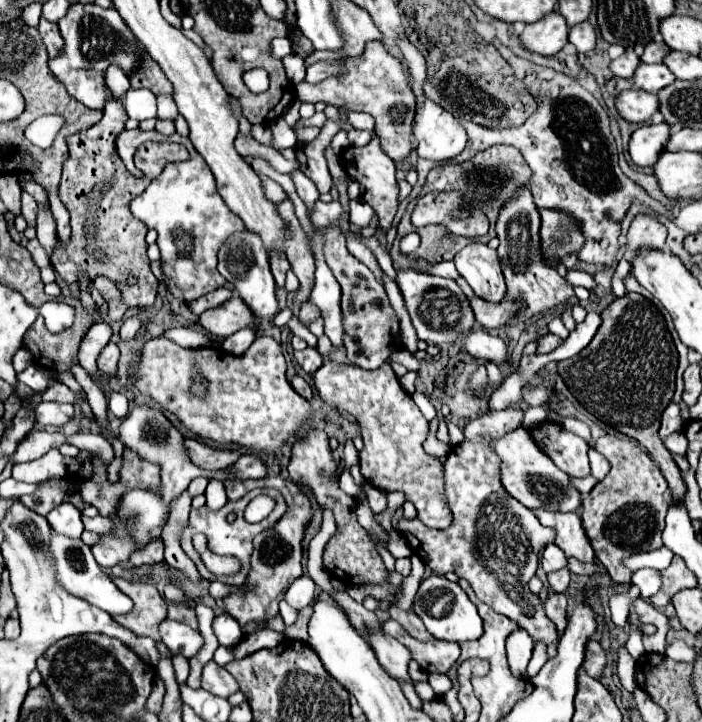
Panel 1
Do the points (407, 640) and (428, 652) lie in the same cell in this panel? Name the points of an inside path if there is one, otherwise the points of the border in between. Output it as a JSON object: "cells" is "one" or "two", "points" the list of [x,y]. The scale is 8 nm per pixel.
{"cells":"one","points":[[417,648]]}

